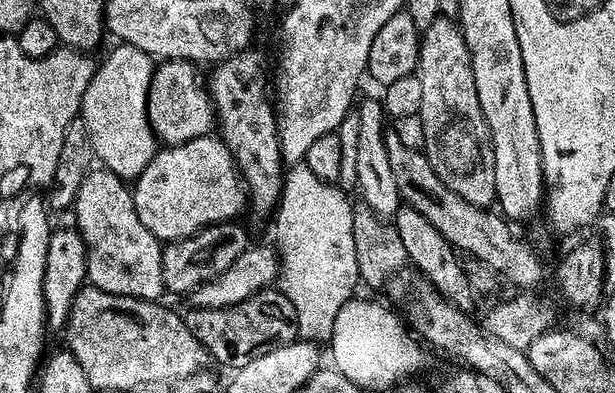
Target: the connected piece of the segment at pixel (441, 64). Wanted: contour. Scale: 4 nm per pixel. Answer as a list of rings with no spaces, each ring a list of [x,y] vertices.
[[[439,17],[435,21],[431,21],[431,25],[421,32],[421,48],[415,74],[419,77],[419,85],[423,85],[423,105],[419,114],[423,121],[423,133],[425,134],[424,153],[431,161],[431,169],[437,174],[439,181],[443,181],[443,185],[447,185],[447,189],[459,193],[459,197],[463,197],[465,201],[471,201],[471,205],[488,208],[497,197],[495,193],[495,153],[491,145],[491,133],[487,129],[487,121],[483,117],[483,108],[479,105],[479,92],[475,90],[475,73],[471,69],[471,53],[467,49],[467,41],[463,37],[460,26],[452,18]]]

